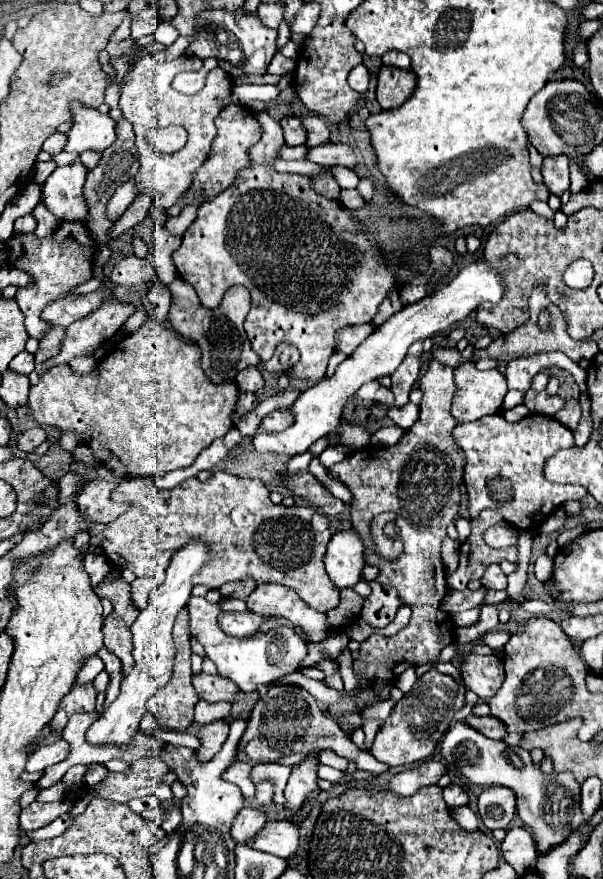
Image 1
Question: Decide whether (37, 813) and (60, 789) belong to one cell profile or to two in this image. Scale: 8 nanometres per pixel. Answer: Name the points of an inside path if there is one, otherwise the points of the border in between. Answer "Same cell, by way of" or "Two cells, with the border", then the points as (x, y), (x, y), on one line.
Two cells, with the border (37, 801), (43, 803), (59, 802), (60, 800), (63, 800), (65, 797), (70, 796)

